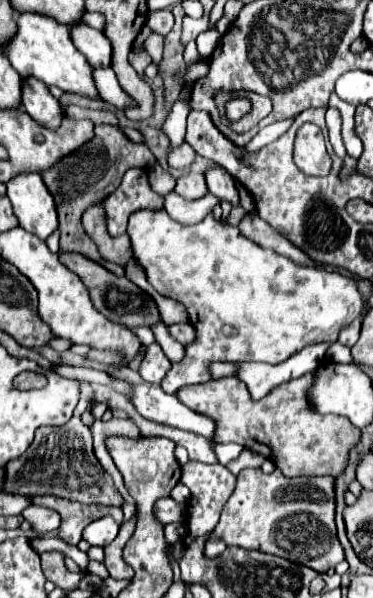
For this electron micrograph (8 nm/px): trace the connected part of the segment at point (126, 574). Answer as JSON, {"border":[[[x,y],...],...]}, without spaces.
{"border":[[[134,518],[130,520],[130,522],[126,522],[126,524],[122,524],[122,528],[120,528],[120,534],[116,536],[116,540],[112,542],[112,544],[108,544],[108,546],[104,546],[104,552],[106,552],[106,558],[104,558],[104,564],[106,564],[106,568],[108,568],[108,572],[110,572],[110,576],[112,578],[116,578],[116,580],[130,580],[134,574],[132,574],[132,568],[124,562],[124,558],[122,558],[122,548],[124,548],[124,544],[128,542],[128,538],[132,536],[132,532],[134,532]]]}

